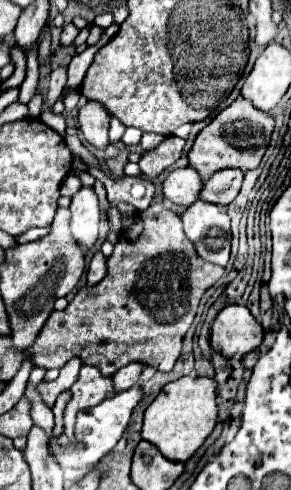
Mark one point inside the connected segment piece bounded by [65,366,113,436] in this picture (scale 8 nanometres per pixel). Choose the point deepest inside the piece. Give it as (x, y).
(92, 387)

